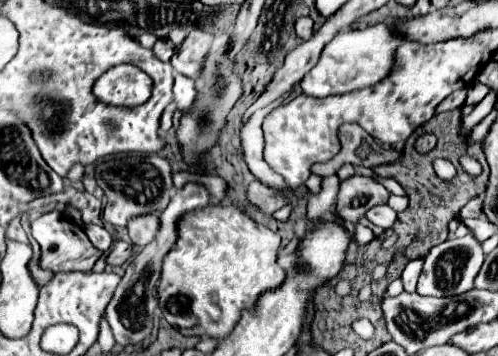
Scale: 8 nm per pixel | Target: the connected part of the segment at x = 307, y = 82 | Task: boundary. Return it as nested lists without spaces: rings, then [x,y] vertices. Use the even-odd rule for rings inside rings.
[[[383,24],[367,26],[363,30],[349,30],[339,32],[329,44],[325,44],[319,62],[303,76],[299,82],[303,94],[313,98],[323,98],[331,94],[345,94],[357,88],[373,86],[379,80],[383,80],[389,74],[389,66],[393,66],[393,52],[399,44],[395,42],[395,36],[391,32],[385,34]],[[393,38],[393,44],[387,40]]]

